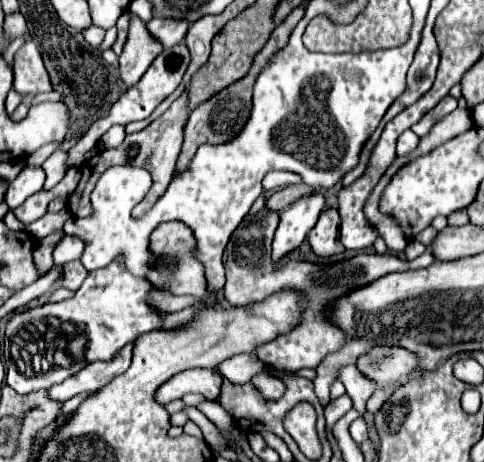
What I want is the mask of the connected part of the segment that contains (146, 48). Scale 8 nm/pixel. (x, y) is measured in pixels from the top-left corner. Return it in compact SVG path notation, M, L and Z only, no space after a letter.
M132 15L128 41L120 55L120 67L118 67L122 83L126 87L138 83L138 79L146 73L146 69L160 51L162 47L156 43L156 39L152 39L152 35L148 35L148 29L142 25L142 21L136 15Z

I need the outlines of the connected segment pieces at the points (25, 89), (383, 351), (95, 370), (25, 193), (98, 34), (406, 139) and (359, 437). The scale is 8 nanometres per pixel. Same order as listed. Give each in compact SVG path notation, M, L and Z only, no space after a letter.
M34 41L22 45L14 55L14 89L24 97L24 101L34 99L38 93L52 91L48 71Z
M376 345L372 349L372 381L376 385L390 385L400 381L404 375L418 365L418 355L404 347Z
M132 345L124 347L124 351L120 351L120 355L112 359L112 363L92 363L84 367L84 371L78 371L76 375L68 377L66 381L52 385L46 393L50 399L56 399L60 403L80 393L94 393L102 389L106 383L110 383L114 377L122 375L130 365L130 357L132 357Z
M24 167L20 171L20 175L10 183L4 203L14 209L18 205L22 205L30 195L38 193L44 185L44 171L42 167Z
M88 27L88 31L82 31L82 35L84 35L84 39L86 39L92 47L98 47L98 45L104 41L106 31L100 29L100 27Z
M411 129L406 130L397 140L396 153L398 156L404 156L412 153L420 143L420 137Z
M356 419L356 421L350 425L350 435L352 435L352 439L354 439L358 445L362 445L364 441L368 441L368 431L366 431L364 419Z

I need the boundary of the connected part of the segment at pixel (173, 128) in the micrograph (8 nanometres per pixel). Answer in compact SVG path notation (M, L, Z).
M188 87L186 91L170 105L170 109L160 115L158 119L152 121L152 125L148 125L146 129L126 135L124 143L114 147L114 149L104 149L98 155L94 155L92 159L88 159L80 171L82 171L82 179L76 187L76 191L70 195L68 199L68 209L74 217L90 217L92 215L92 203L90 203L90 193L94 189L94 183L98 181L98 177L112 165L136 165L136 167L144 167L150 175L152 175L152 187L146 193L146 197L136 205L132 210L132 216L138 218L142 216L144 211L148 211L148 207L152 207L152 203L156 201L156 195L164 193L164 187L168 187L168 183L172 181L174 173L176 173L176 161L182 149L182 141L184 141L184 127L188 123L190 117L190 107L188 107Z

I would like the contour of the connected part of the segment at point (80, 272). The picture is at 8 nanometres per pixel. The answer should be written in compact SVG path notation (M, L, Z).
M70 261L64 265L64 277L62 277L62 285L70 291L76 291L80 287L80 283L84 281L84 275L88 271L84 269L84 265L80 261Z

